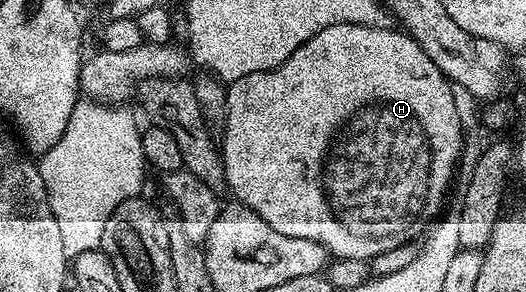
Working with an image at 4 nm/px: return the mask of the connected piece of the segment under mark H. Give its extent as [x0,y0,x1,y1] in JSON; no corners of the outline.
[221,24,463,262]

